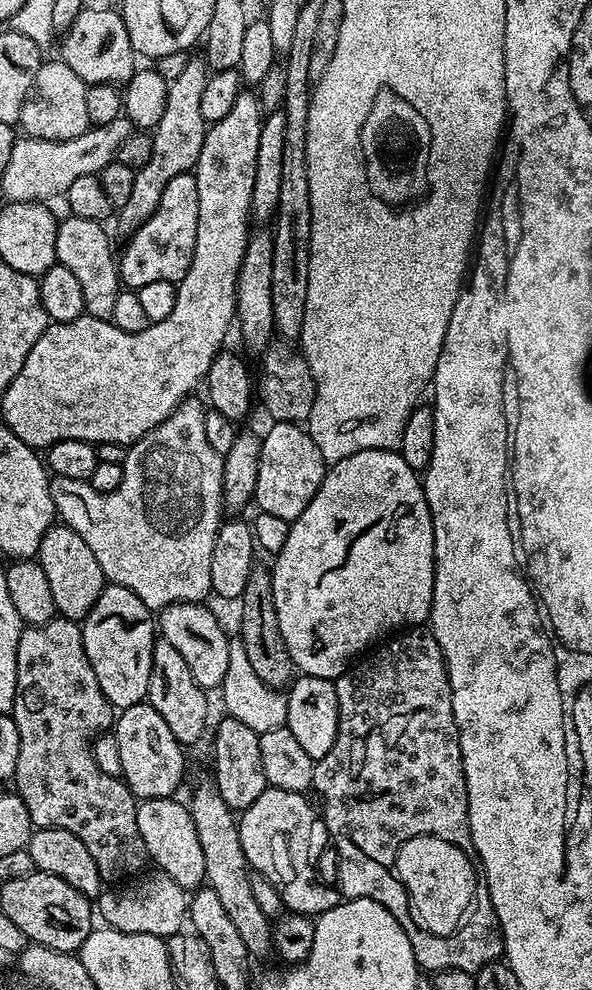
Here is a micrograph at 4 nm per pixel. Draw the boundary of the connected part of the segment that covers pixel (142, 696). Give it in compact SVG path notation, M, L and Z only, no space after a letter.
M105 583L102 594L98 594L98 602L94 602L90 614L82 621L82 631L86 658L90 658L90 666L94 666L98 686L102 686L102 694L106 694L113 709L123 710L135 704L145 703L152 673L152 655L158 639L158 624L153 613L142 602L142 598L126 590L126 586Z

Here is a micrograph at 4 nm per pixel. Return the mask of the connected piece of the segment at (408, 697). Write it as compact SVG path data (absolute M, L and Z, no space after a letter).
M424 626L405 631L369 651L334 683L340 707L338 734L334 746L330 746L330 754L313 763L312 788L324 799L322 824L328 827L332 844L340 855L340 869L336 876L340 879L338 891L341 897L344 900L370 898L386 906L402 930L406 930L417 965L421 969L429 968L424 969L429 973L453 968L475 974L486 965L497 963L504 955L504 935L494 914L490 894L476 896L476 904L472 904L472 908L480 908L480 912L472 912L468 928L464 928L456 940L436 940L436 936L428 936L428 932L412 928L412 920L408 920L408 902L404 904L404 892L396 892L396 884L392 884L392 876L388 876L388 860L392 860L392 852L396 852L396 844L400 844L404 836L412 836L412 832L444 832L444 836L452 836L456 844L464 844L464 828L470 829L466 778L458 726L454 722L450 678L436 635Z

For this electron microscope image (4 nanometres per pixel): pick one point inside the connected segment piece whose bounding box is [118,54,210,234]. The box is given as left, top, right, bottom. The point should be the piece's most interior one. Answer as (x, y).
(178, 138)

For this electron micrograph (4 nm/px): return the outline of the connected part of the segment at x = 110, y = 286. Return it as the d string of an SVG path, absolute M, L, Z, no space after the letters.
M65 215L56 226L56 262L66 266L82 285L84 311L99 320L111 320L118 294L122 291L117 253L112 253L105 225L99 220Z

